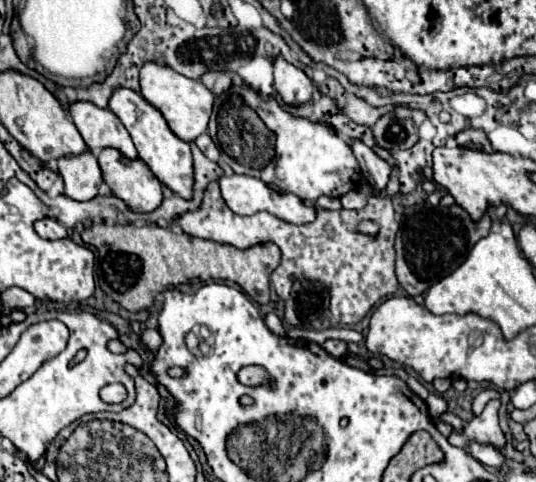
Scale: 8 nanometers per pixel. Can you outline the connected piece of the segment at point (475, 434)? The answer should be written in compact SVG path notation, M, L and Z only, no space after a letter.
M499 400L487 402L483 412L465 424L463 432L451 432L449 442L457 448L467 448L469 444L479 442L501 450L505 446L505 436L497 422L497 410L499 410Z

